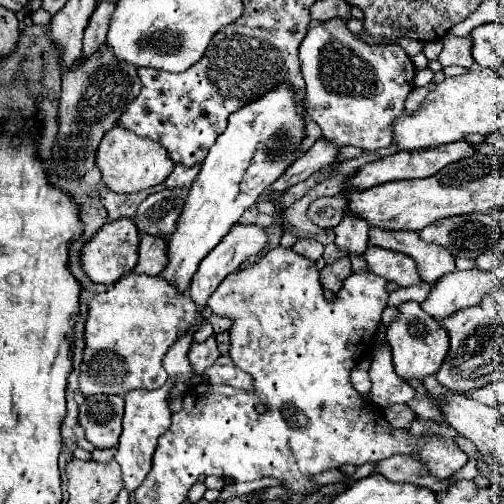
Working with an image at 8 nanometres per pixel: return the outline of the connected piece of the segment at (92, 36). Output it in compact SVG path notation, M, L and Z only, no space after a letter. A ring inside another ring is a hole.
M100 3L96 11L92 13L86 31L84 31L84 47L82 47L82 59L88 59L94 55L104 43L106 43L106 33L108 33L108 23L110 15L116 7L112 3Z

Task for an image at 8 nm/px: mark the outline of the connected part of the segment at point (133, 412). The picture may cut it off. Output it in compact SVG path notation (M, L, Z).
M166 383L160 389L148 391L148 389L136 389L130 391L124 401L126 401L126 411L124 411L124 423L122 423L122 435L116 447L116 461L122 467L122 479L124 479L124 489L128 493L136 491L140 483L146 479L150 467L152 467L152 455L156 449L156 441L162 433L168 431L170 427L170 409L168 409L168 393L170 393L170 383Z

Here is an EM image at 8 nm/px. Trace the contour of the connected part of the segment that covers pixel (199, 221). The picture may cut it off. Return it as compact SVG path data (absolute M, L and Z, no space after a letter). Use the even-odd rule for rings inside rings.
M282 83L272 89L272 93L232 113L226 131L208 151L182 207L176 231L166 235L168 263L160 277L174 285L178 293L188 291L200 261L220 243L230 227L238 223L242 213L284 173L284 169L302 155L298 147L300 139L304 139L304 119L296 111L294 97L294 91Z

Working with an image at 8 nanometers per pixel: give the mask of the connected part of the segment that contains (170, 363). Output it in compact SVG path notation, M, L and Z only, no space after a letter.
M190 327L185 335L176 339L176 343L172 345L172 351L168 351L162 359L164 363L164 369L168 371L168 377L174 381L174 383L190 383L190 379L194 377L192 375L192 365L188 363L188 349L192 345L194 327Z

